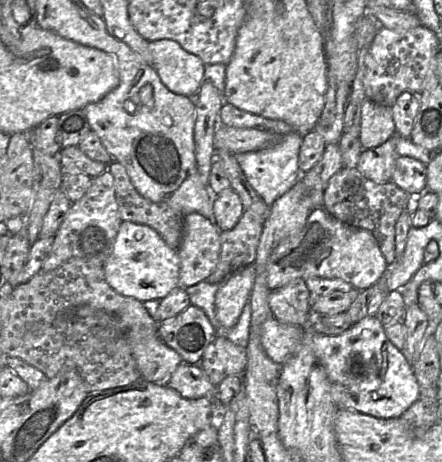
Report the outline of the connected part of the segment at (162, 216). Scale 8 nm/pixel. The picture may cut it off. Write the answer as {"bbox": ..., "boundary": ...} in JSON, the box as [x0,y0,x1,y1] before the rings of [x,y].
{"bbox":[108,161,184,249],"boundary":[[[113,161],[108,170],[114,178],[121,219],[151,227],[170,248],[178,249],[183,235],[184,215],[166,203],[155,203],[141,196],[120,162]]]}

